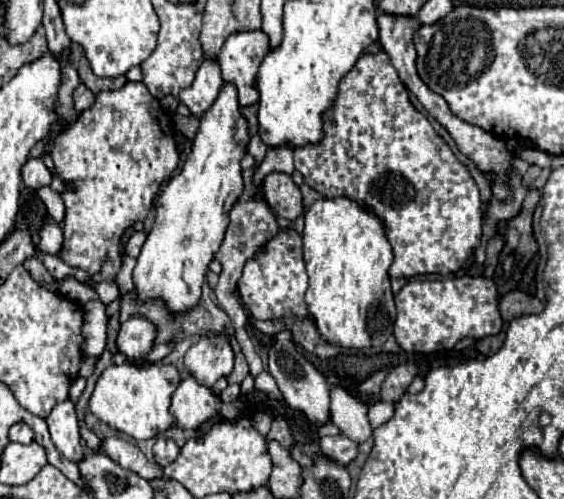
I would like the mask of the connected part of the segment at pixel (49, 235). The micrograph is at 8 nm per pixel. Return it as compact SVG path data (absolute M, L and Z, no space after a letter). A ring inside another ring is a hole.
M46 217L46 223L40 231L40 245L38 245L44 253L50 253L54 257L60 255L60 251L64 249L64 235L58 227L58 223L52 217Z

